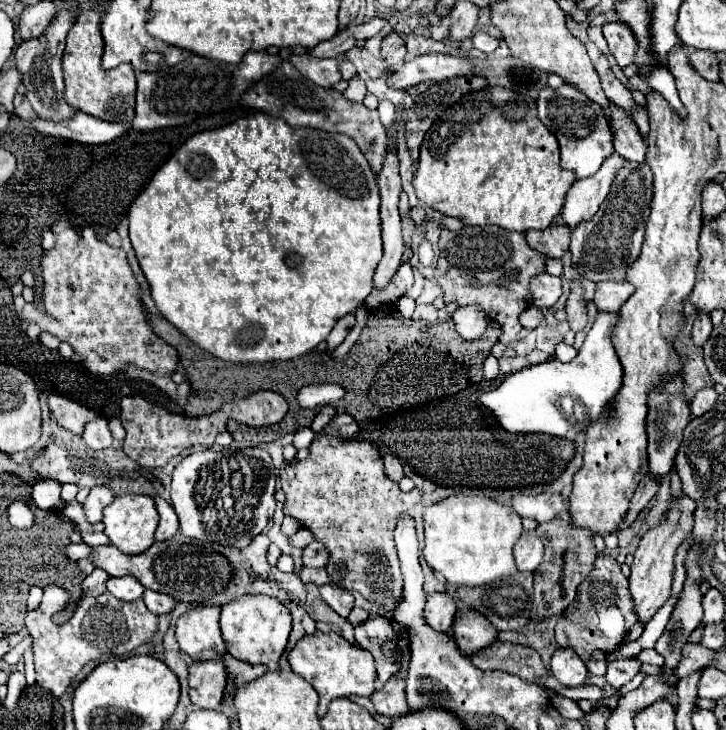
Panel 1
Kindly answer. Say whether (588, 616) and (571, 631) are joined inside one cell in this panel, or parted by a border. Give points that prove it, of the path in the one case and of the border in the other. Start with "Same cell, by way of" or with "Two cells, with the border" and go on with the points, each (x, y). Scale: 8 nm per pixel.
Same cell, by way of (581, 626)

